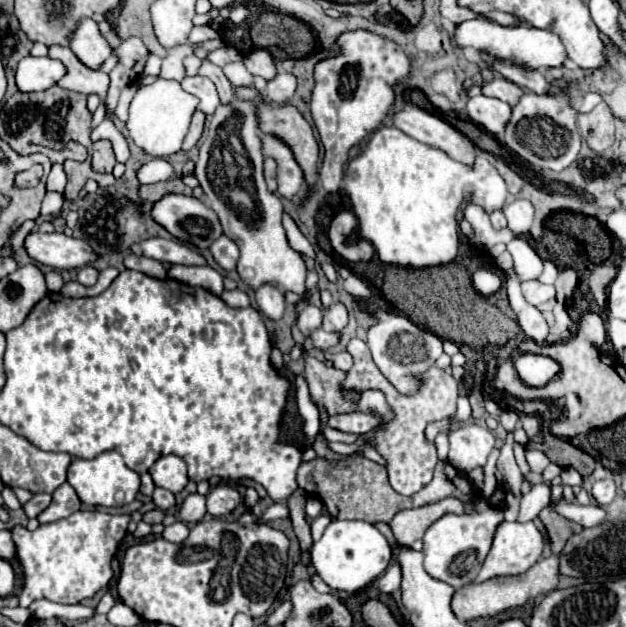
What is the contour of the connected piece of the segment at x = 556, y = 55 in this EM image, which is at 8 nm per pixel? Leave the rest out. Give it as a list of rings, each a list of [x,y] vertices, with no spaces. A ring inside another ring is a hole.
[[[473,18],[473,20],[465,20],[461,24],[455,26],[453,32],[453,44],[459,48],[475,48],[479,52],[485,52],[497,60],[509,62],[513,66],[521,66],[525,70],[541,70],[541,66],[549,66],[549,68],[559,68],[565,64],[567,60],[567,50],[561,44],[561,38],[547,30],[547,28],[535,28],[535,26],[527,26],[525,22],[517,22],[517,24],[497,24],[491,18]]]

